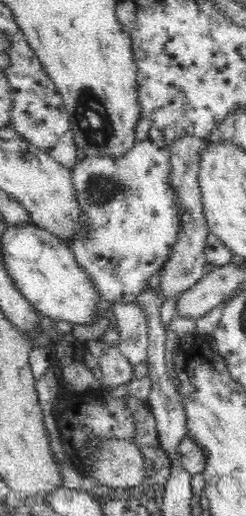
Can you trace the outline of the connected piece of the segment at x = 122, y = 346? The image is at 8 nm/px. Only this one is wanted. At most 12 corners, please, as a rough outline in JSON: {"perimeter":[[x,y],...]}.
{"perimeter":[[114,302],[117,347],[132,366],[147,360],[148,321],[137,302]]}

